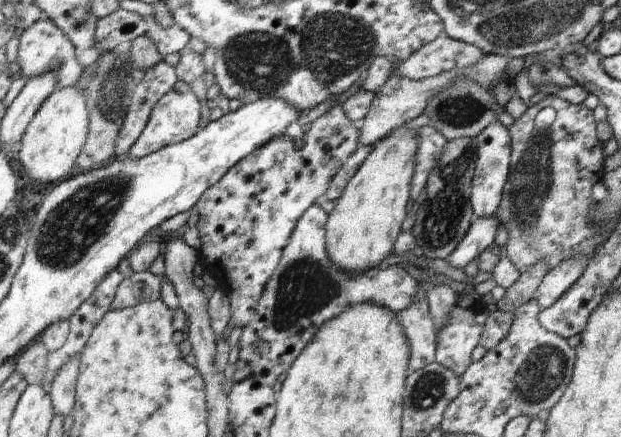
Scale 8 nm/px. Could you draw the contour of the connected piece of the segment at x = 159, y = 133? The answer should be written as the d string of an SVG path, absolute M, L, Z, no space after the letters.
M178 82L154 106L146 130L142 132L138 142L132 146L132 152L130 152L132 158L146 158L150 154L156 154L156 152L168 148L168 146L176 146L176 144L182 144L186 140L194 138L200 132L200 122L202 122L200 108L202 106L204 106L204 102L194 94L194 88L188 82Z

